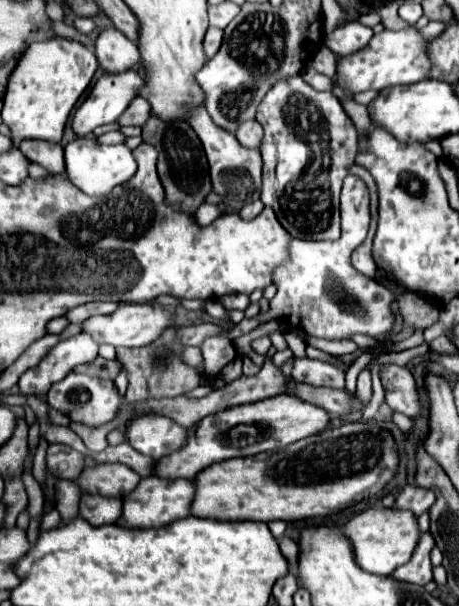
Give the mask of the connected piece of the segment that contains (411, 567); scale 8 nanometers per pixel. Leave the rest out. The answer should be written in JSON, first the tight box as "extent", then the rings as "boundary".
{"extent":[393,531,435,585],"boundary":[[[429,531],[423,533],[411,561],[397,567],[393,571],[393,577],[401,579],[401,581],[407,581],[407,583],[415,583],[415,585],[427,585],[433,579],[431,561],[429,561],[429,553],[431,553],[433,547],[435,547],[433,535]]]}

